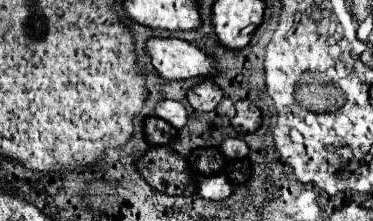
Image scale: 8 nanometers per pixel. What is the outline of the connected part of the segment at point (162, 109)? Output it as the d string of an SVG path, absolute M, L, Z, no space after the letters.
M160 100L156 104L154 112L158 118L170 122L174 128L182 128L186 124L186 116L188 116L186 108L176 100Z

